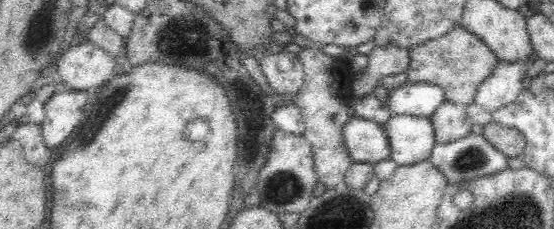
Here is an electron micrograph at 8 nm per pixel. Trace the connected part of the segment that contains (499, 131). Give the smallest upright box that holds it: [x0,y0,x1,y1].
[482,121,527,158]

